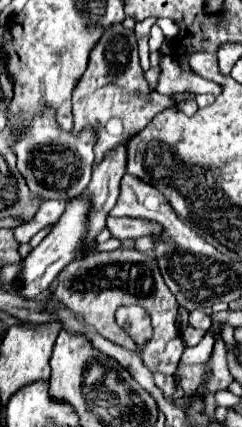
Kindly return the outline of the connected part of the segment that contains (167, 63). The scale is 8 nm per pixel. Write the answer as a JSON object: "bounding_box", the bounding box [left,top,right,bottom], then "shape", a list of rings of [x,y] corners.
{"bounding_box":[156,56,221,96],"shape":[[[163,56],[161,58],[161,74],[159,74],[159,80],[157,80],[156,91],[167,96],[187,94],[187,92],[189,94],[211,92],[211,94],[219,96],[221,88],[215,82],[199,78],[191,70],[183,70],[175,56]]]}

